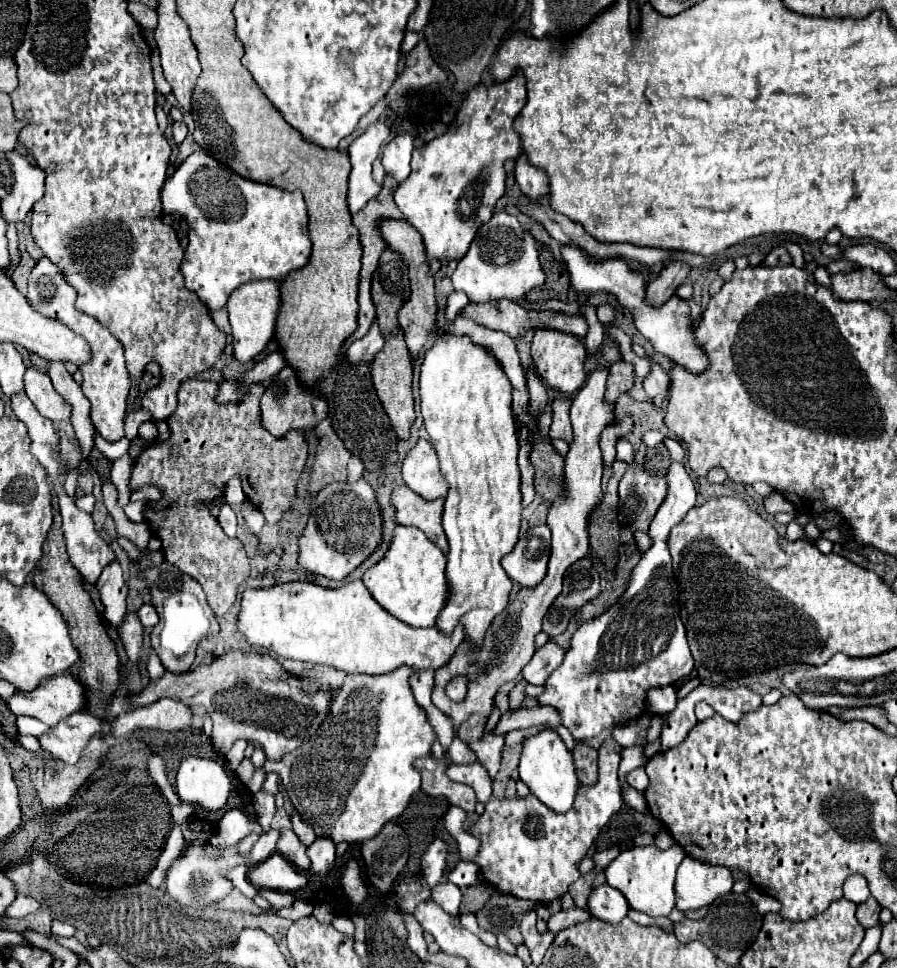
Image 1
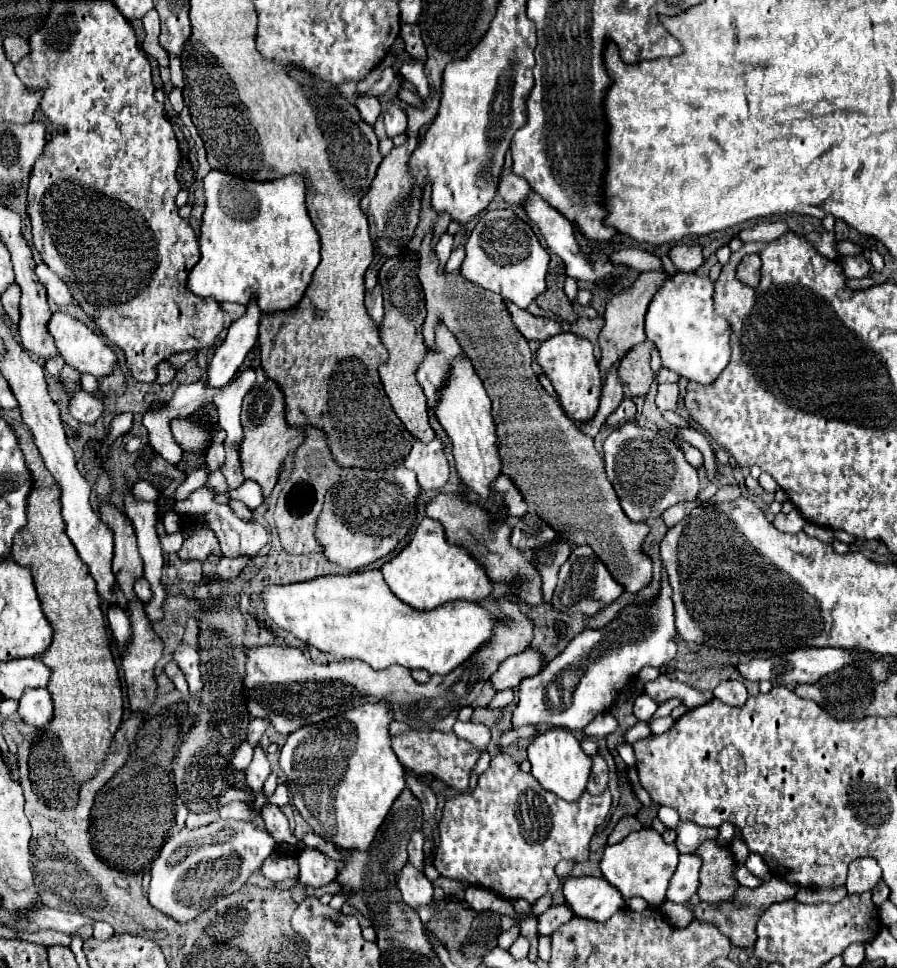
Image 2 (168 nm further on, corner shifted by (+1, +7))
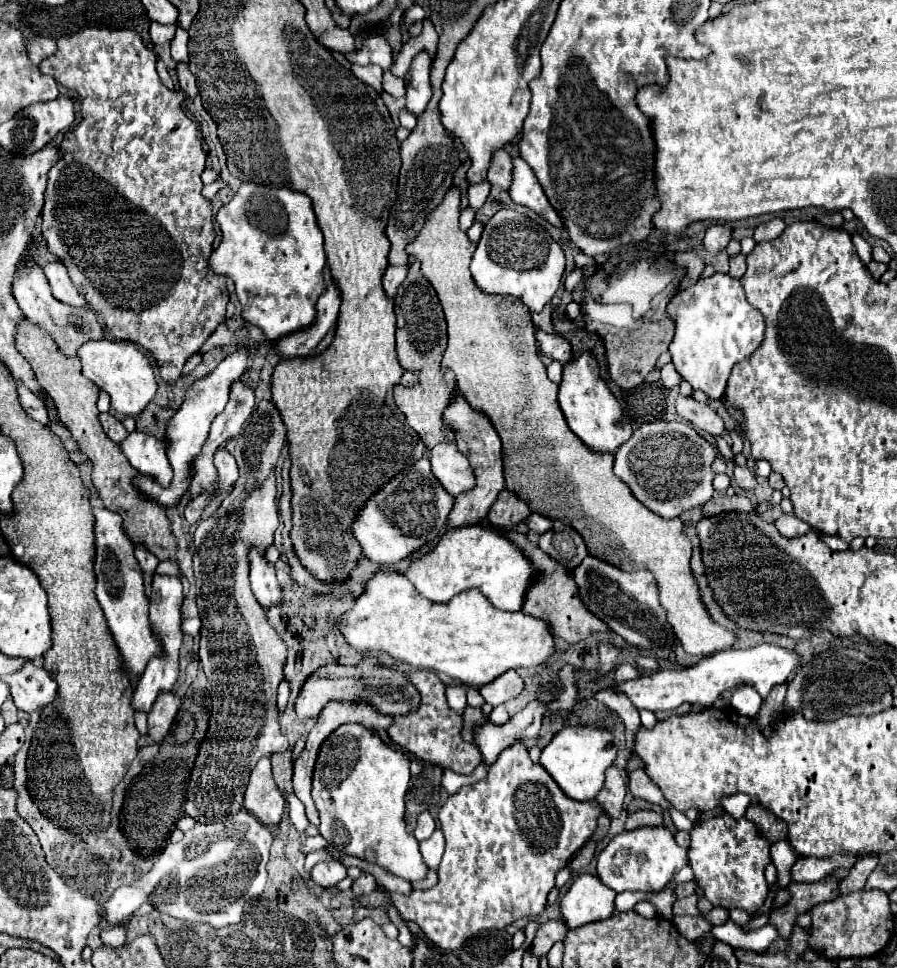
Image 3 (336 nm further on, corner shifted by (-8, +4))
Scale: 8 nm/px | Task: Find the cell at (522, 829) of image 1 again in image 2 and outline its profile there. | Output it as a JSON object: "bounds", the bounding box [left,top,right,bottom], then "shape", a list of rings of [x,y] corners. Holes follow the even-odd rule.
{"bounds":[434,753,610,903],"shape":[[[498,753],[490,767],[480,775],[474,791],[460,793],[444,803],[440,817],[440,839],[434,847],[434,867],[440,877],[456,879],[464,887],[482,885],[492,889],[504,899],[526,899],[530,903],[538,901],[544,893],[556,893],[560,887],[560,879],[554,873],[554,867],[562,859],[588,859],[588,843],[596,833],[598,825],[604,823],[610,811],[610,791],[602,795],[584,793],[576,803],[568,803],[558,799],[554,793],[546,791],[530,773],[522,773],[516,759],[512,755]]]}

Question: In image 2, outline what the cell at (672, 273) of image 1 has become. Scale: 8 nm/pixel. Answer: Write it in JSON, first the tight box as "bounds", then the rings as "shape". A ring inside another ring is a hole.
{"bounds":[670,243,704,271],"shape":[[[682,243],[672,247],[670,251],[670,259],[674,261],[674,265],[680,271],[696,271],[702,263],[704,263],[704,255],[702,255],[702,245],[700,243]]]}

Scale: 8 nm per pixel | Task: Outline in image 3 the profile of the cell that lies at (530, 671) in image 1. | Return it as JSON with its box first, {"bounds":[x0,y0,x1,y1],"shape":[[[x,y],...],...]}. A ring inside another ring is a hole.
{"bounds":[479,670,525,706],"shape":[[[507,670],[497,680],[485,684],[479,692],[485,698],[485,702],[489,702],[491,706],[497,706],[497,704],[517,698],[523,692],[523,686],[525,686],[523,678],[515,670]]]}

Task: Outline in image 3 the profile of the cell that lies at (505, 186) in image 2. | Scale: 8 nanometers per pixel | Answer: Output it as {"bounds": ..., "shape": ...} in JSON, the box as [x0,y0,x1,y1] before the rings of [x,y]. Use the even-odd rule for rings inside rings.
{"bounds":[487,152,513,190],"shape":[[[497,152],[497,156],[493,156],[493,164],[487,172],[487,178],[493,186],[509,190],[513,180],[513,162],[509,152]]]}

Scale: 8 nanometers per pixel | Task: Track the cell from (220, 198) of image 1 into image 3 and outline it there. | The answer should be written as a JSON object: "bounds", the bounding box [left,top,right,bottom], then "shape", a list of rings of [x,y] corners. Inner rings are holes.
{"bounds":[209,182,325,340],"shape":[[[245,182],[239,186],[231,202],[219,208],[217,222],[221,228],[221,244],[213,250],[209,258],[209,268],[217,276],[233,280],[237,300],[243,308],[243,318],[251,324],[261,326],[269,340],[309,326],[315,316],[317,298],[323,294],[325,268],[323,232],[317,226],[309,196],[291,188],[267,188]]]}

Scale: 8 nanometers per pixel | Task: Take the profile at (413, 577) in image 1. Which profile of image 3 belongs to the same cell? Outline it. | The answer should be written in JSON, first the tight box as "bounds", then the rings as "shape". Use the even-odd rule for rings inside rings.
{"bounds":[405,528,535,610],"shape":[[[449,528],[445,530],[445,534],[441,534],[439,542],[435,542],[427,554],[411,560],[405,576],[411,580],[415,590],[431,602],[449,602],[455,594],[477,588],[489,598],[495,608],[521,610],[525,590],[533,582],[535,570],[521,556],[521,552],[507,542],[509,540],[505,540],[491,528]]]}

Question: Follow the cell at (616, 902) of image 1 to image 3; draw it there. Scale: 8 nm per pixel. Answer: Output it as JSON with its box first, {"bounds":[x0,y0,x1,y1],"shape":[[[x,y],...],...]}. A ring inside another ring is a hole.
{"bounds":[561,874,615,928],"shape":[[[579,874],[561,900],[561,916],[569,928],[607,920],[615,912],[615,896],[597,876]]]}

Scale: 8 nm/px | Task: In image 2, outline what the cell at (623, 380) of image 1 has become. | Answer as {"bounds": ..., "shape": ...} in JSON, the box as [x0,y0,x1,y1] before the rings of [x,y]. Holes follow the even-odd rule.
{"bounds":[620,339,656,395],"shape":[[[646,339],[644,343],[636,345],[636,349],[632,349],[620,365],[620,377],[632,395],[646,395],[654,383],[654,373],[650,369],[650,355],[654,347],[656,345]]]}

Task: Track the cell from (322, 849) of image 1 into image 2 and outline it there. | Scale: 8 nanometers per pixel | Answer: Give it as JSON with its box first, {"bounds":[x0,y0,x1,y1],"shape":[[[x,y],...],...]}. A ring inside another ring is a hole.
{"bounds":[298,847,338,887],"shape":[[[304,847],[298,855],[300,859],[300,883],[308,887],[324,887],[332,883],[338,875],[338,865],[324,853]]]}

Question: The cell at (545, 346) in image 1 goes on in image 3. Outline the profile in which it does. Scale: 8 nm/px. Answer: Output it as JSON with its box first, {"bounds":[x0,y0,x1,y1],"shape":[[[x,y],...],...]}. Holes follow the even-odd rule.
{"bounds":[559,352,633,452],"shape":[[[581,352],[577,358],[563,364],[563,380],[559,384],[559,406],[565,414],[569,428],[593,450],[597,452],[615,452],[625,440],[629,440],[633,428],[623,424],[621,406],[611,394],[609,386],[601,378],[597,358],[593,352]]]}

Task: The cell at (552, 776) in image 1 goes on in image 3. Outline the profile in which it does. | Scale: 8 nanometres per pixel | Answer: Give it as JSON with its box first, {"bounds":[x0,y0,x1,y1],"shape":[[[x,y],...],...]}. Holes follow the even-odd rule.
{"bounds":[539,728,617,800],"shape":[[[563,728],[553,736],[553,740],[543,748],[539,764],[551,774],[559,788],[573,800],[593,800],[603,788],[605,770],[613,764],[617,748],[613,746],[613,736],[601,728]]]}

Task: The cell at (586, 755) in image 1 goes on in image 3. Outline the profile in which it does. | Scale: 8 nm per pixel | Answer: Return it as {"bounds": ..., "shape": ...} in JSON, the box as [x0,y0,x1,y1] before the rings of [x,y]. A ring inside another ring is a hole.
{"bounds":[597,766,627,818],"shape":[[[609,766],[605,772],[605,784],[603,784],[601,792],[597,794],[597,802],[603,804],[607,816],[611,816],[611,818],[619,816],[619,812],[623,808],[625,792],[627,792],[627,786],[625,786],[625,780],[621,778],[619,770],[615,766]]]}

